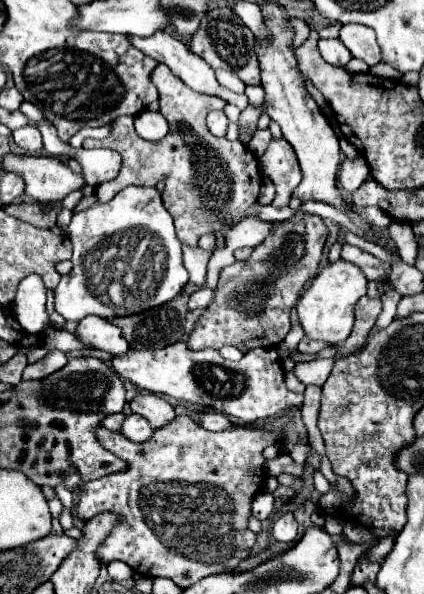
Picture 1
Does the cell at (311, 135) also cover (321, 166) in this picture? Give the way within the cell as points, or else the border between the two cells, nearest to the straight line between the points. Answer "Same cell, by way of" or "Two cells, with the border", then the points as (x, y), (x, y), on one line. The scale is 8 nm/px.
Same cell, by way of (311, 152)

